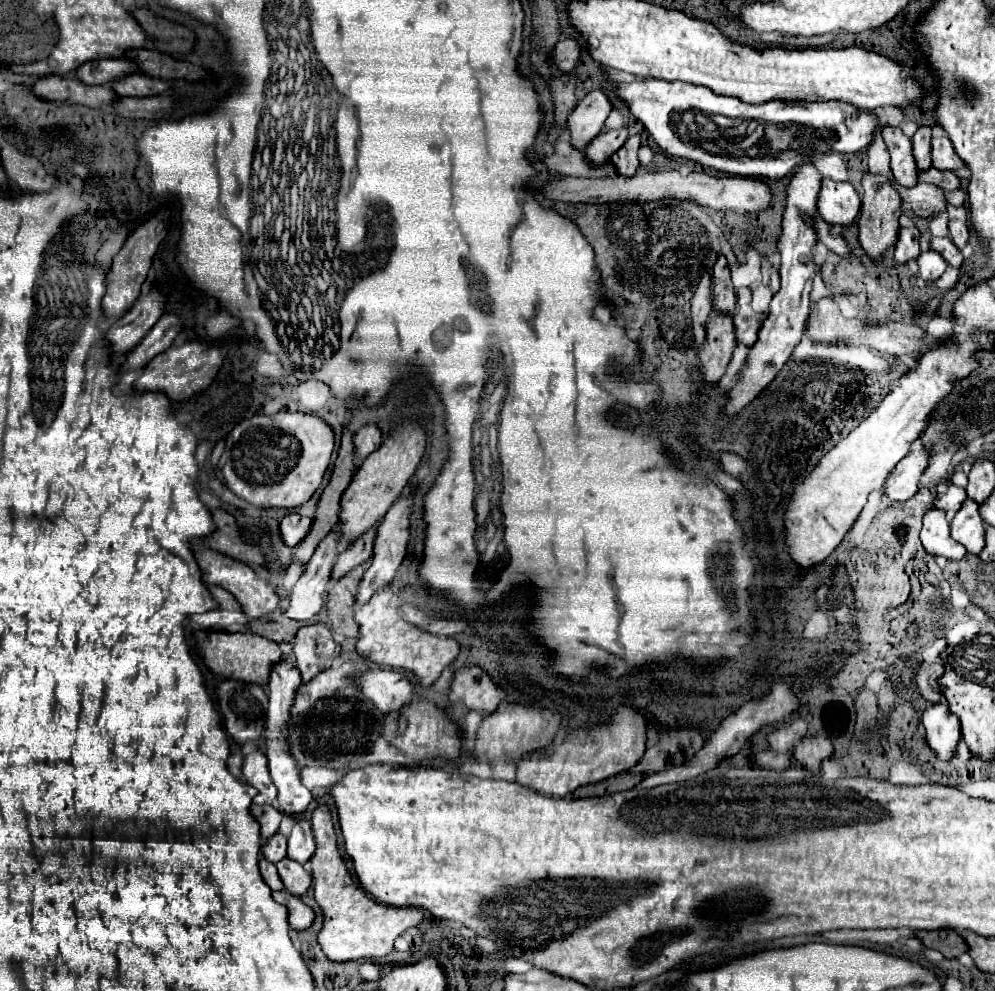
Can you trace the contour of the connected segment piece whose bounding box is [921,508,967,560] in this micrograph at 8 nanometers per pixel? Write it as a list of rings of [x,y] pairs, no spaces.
[[[933,508],[923,518],[923,530],[921,530],[921,544],[927,554],[931,556],[945,556],[947,560],[961,560],[965,558],[965,548],[951,538],[949,522],[945,518],[945,512]]]

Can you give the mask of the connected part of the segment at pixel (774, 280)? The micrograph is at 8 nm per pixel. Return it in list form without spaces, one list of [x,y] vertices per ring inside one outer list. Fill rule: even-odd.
[[[761,256],[761,274],[763,274],[763,284],[769,286],[773,292],[779,288],[779,270],[767,260],[767,256]]]

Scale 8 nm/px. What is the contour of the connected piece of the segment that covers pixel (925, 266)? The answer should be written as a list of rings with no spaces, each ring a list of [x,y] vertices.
[[[931,248],[921,252],[921,256],[917,258],[917,264],[919,264],[919,276],[925,282],[937,280],[945,272],[945,268],[947,268],[947,262],[943,260],[943,256],[939,256],[939,252],[935,252]]]

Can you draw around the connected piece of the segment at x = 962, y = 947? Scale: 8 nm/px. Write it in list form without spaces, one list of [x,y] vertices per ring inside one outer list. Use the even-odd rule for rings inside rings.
[[[933,930],[933,932],[917,932],[917,938],[933,950],[939,950],[945,958],[959,958],[969,952],[967,942],[955,930]]]

